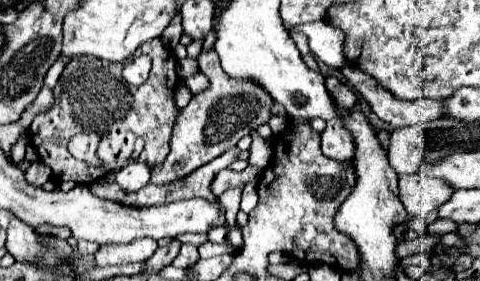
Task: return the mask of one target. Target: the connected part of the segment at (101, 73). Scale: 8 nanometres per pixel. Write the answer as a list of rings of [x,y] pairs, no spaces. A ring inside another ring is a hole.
[[[159,38],[145,44],[145,54],[151,56],[153,68],[149,78],[141,86],[129,86],[127,82],[123,82],[121,68],[117,62],[103,62],[99,58],[87,58],[87,56],[69,60],[57,86],[53,88],[53,96],[55,96],[53,106],[37,114],[29,126],[29,140],[35,146],[39,160],[51,166],[53,178],[57,182],[75,180],[79,184],[91,184],[103,178],[105,172],[111,172],[113,168],[127,164],[131,158],[129,154],[123,154],[127,152],[123,150],[125,148],[123,142],[129,142],[129,138],[123,136],[133,136],[131,142],[135,138],[145,140],[145,150],[137,160],[145,162],[147,166],[157,166],[163,162],[163,158],[167,158],[173,126],[181,112],[181,108],[175,106],[175,88],[179,82],[177,58],[169,48],[161,44]],[[89,130],[107,134],[103,136],[99,148],[99,158],[103,160],[105,172],[87,162],[75,160],[67,150],[67,144],[73,134],[89,132]]]

